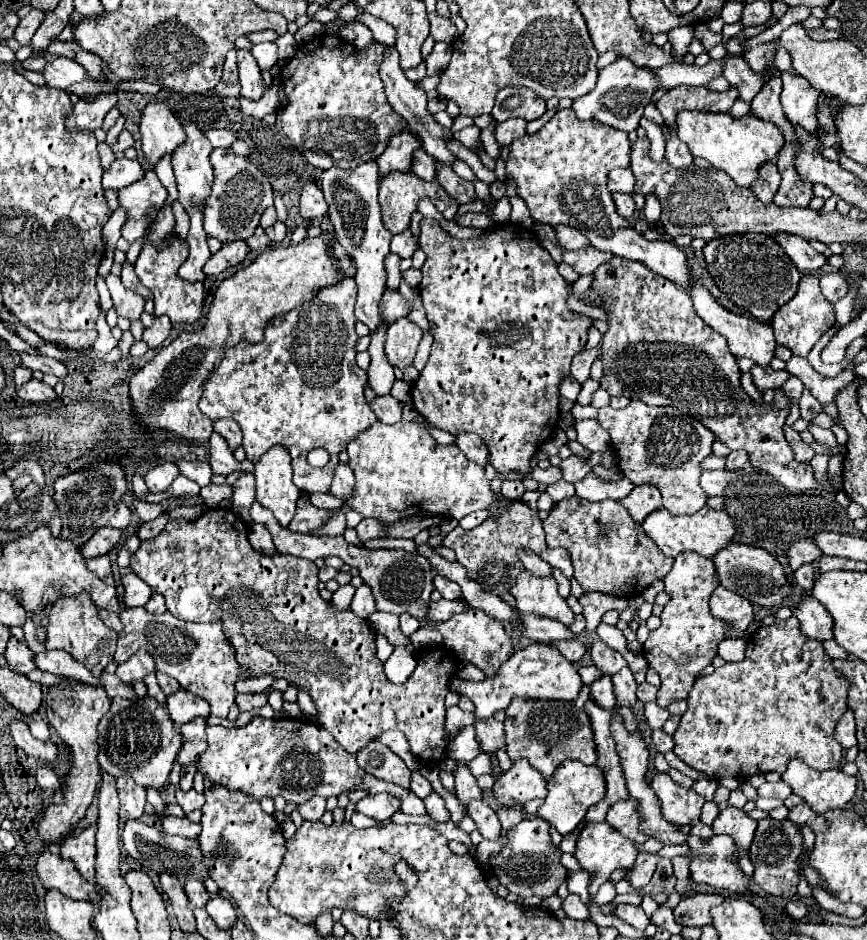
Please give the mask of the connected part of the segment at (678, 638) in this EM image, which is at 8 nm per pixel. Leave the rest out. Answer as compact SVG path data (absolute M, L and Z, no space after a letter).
M683 552L675 558L673 568L665 576L665 592L671 596L661 612L661 626L649 634L643 644L643 656L649 666L659 674L661 686L657 692L657 704L667 708L673 700L685 700L693 688L697 676L717 656L717 644L731 630L725 620L715 620L709 612L709 596L717 588L713 560L695 552Z

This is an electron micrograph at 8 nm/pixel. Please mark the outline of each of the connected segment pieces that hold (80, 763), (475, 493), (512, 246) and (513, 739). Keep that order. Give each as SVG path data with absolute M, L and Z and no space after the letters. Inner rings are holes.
M63 678L47 692L47 718L61 736L61 740L71 748L73 770L69 772L69 778L63 788L63 802L51 804L39 824L39 836L45 842L61 840L69 830L77 826L77 822L85 816L85 810L93 800L95 790L101 784L101 770L97 764L97 724L107 714L107 710L109 710L109 698L101 686L87 686Z
M401 420L393 426L375 422L371 428L367 428L349 442L347 452L349 452L349 466L355 474L353 496L349 496L347 506L365 518L379 520L385 526L391 526L403 518L413 518L413 516L445 516L461 520L467 514L477 512L481 508L489 508L491 514L493 512L497 514L501 512L503 506L509 504L509 500L503 496L499 496L499 500L493 502L493 492L485 478L485 470L481 466L467 460L457 446L439 446L427 430L417 426L417 422Z
M423 218L419 246L427 254L427 260L421 268L423 280L419 284L419 294L423 298L423 306L427 310L427 320L431 324L431 334L433 334L435 342L433 342L433 354L429 356L425 368L421 370L417 382L413 384L413 404L415 404L417 412L439 430L447 430L453 436L457 436L461 432L473 432L473 434L481 436L491 452L491 466L497 472L511 472L511 470L529 472L531 458L537 454L539 446L555 434L555 428L557 428L555 424L559 420L559 398L561 398L559 384L565 380L565 376L569 376L573 356L585 350L585 340L587 340L587 330L591 326L591 318L587 318L583 314L575 314L567 308L565 296L569 292L569 284L557 272L557 266L555 266L553 258L549 256L549 252L539 244L537 236L527 228L505 224L505 226L495 226L491 230L491 234L481 240L457 240L449 232L445 232L439 226L439 222L435 222L431 218Z
M513 700L507 708L505 732L507 732L507 754L511 760L527 758L545 778L551 778L555 768L565 758L581 760L583 764L595 764L595 742L591 722L585 710L577 710L573 702L543 702L543 700Z

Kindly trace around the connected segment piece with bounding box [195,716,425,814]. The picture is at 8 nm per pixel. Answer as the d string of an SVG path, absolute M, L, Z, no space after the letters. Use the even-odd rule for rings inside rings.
M255 716L241 728L209 726L207 742L209 748L197 756L197 770L213 784L221 784L231 792L245 792L255 800L283 796L287 802L301 806L311 800L311 796L329 798L351 790L365 790L369 794L387 792L389 796L397 796L405 814L425 814L421 798L365 772L357 764L355 754L347 754L325 728L303 718Z

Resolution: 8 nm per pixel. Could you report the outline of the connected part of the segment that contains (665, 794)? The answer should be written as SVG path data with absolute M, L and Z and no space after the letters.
M665 772L653 774L651 788L653 788L655 796L661 800L661 812L665 816L665 820L669 820L671 824L677 824L677 826L699 822L701 806L705 804L703 796L699 796L691 788L679 786Z

